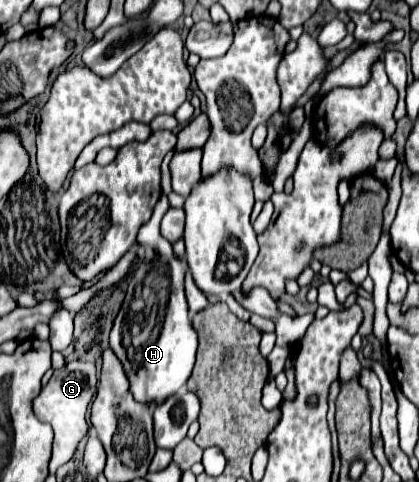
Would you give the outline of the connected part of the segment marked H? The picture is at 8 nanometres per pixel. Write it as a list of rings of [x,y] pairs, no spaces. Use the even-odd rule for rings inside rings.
[[[155,234],[155,238],[149,236],[147,250],[143,246],[143,250],[139,252],[139,258],[129,276],[129,286],[125,292],[123,306],[111,328],[111,350],[115,352],[115,356],[119,356],[127,372],[131,394],[135,396],[135,400],[143,404],[161,404],[163,400],[167,400],[167,396],[177,394],[189,380],[193,364],[195,364],[197,334],[191,328],[191,320],[187,318],[187,300],[183,294],[183,272],[185,272],[185,266],[181,260],[173,256],[171,244],[159,234]],[[149,322],[161,322],[161,332],[149,332]]]

